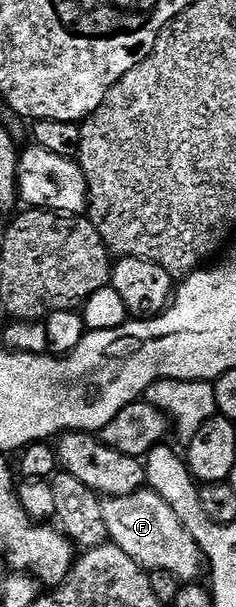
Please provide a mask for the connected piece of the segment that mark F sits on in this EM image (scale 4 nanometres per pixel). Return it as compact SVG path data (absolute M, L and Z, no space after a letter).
M140 489L129 496L104 498L101 506L107 526L108 540L116 543L125 553L129 553L129 557L133 557L133 561L140 563L148 572L168 571L172 577L180 581L195 581L200 578L198 575L202 571L204 574L203 551L197 545L197 541L193 541L193 537L187 532L185 525L181 525L181 521L177 521L173 509L169 509L169 505L165 505L165 501L161 501L161 497L155 491Z

